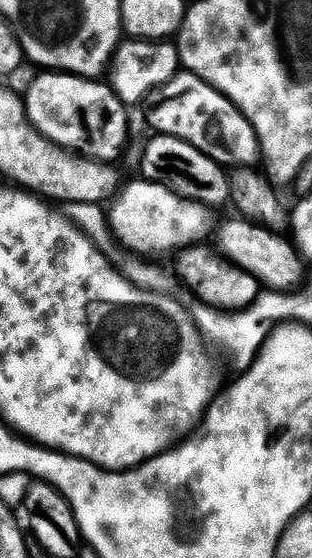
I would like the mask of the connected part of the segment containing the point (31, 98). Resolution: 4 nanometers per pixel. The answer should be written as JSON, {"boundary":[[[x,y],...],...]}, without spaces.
{"boundary":[[[44,71],[37,76],[26,96],[27,115],[33,128],[53,145],[81,158],[112,163],[128,144],[129,110],[116,96],[111,84],[71,73]]]}

